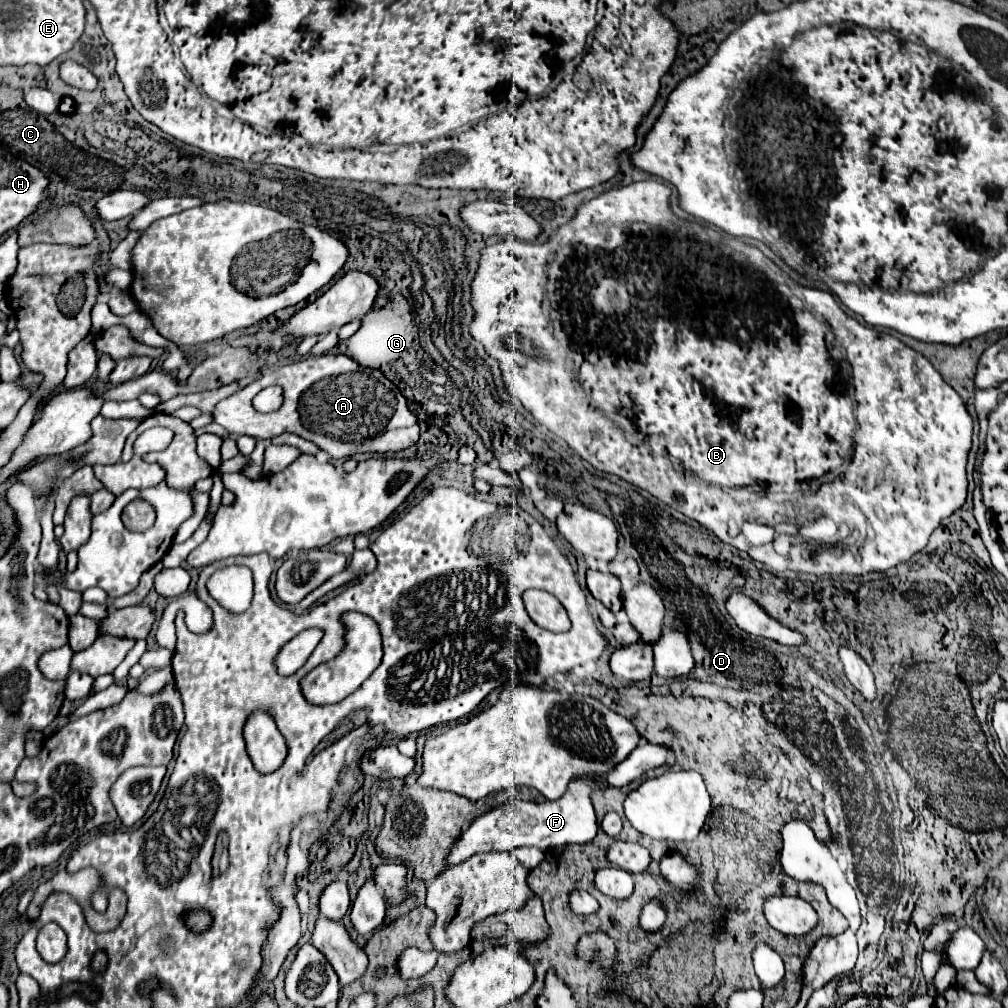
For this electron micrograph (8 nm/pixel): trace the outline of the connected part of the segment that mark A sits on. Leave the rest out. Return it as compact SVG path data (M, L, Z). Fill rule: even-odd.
M322 354L322 356L310 356L306 360L298 360L286 366L278 366L272 370L266 370L258 380L248 384L246 388L238 390L236 394L220 400L216 404L216 410L212 412L214 422L224 426L230 434L240 436L248 434L254 438L270 440L272 436L294 432L310 442L314 442L320 450L328 452L332 458L352 458L356 454L392 454L410 448L418 442L418 422L414 414L406 406L406 398L400 394L400 390L384 376L380 370L374 368L362 368L352 358L344 354ZM266 386L282 386L284 402L278 410L262 414L252 406L252 398L264 390Z

